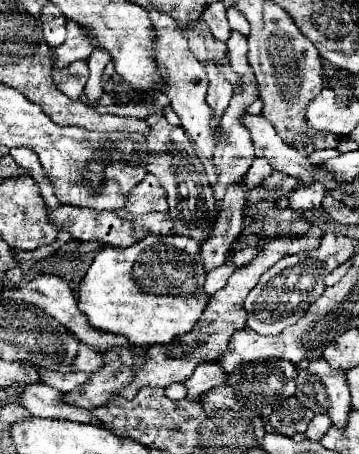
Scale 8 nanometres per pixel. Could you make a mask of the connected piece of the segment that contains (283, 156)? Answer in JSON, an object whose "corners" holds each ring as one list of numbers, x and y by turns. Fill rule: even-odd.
{"corners":[[243,114,241,116,243,126,251,132,251,140,255,146,255,158,267,158,267,162,273,166,273,170,289,174,293,178,301,178,301,182,309,184,311,180,325,184,329,190,335,188,335,182,319,168,309,164,307,156,291,146,287,146,277,132,273,130,271,122,263,116]]}

